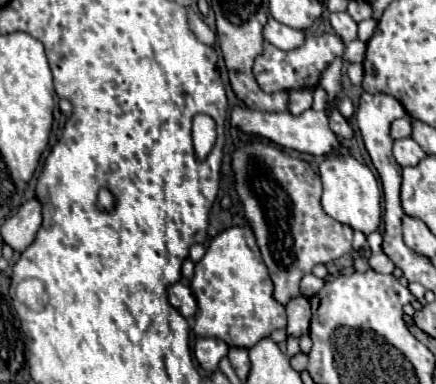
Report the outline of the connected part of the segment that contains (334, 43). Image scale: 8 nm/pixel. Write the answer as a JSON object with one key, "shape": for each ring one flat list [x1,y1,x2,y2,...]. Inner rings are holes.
{"shape":[[335,34,307,36,305,42,295,50,279,50,273,44,265,42,263,52,255,58,253,74,263,92,281,92,281,90,315,90,319,86,321,74,325,68,345,52,345,44]]}

